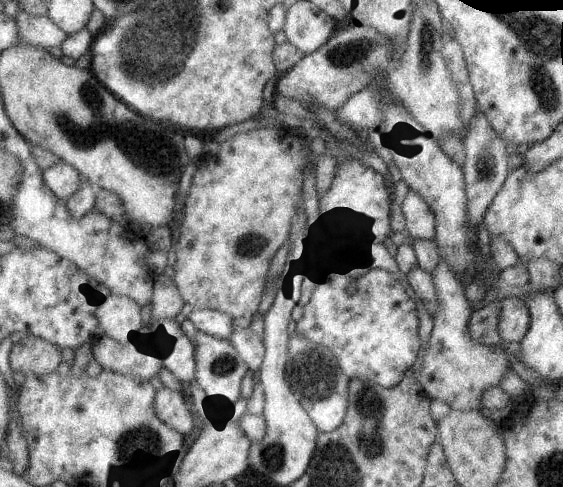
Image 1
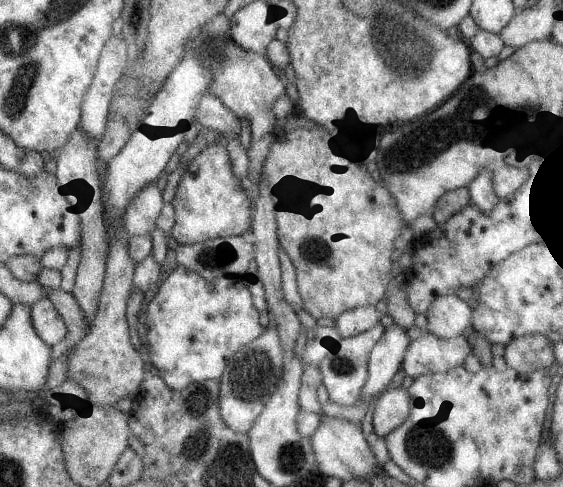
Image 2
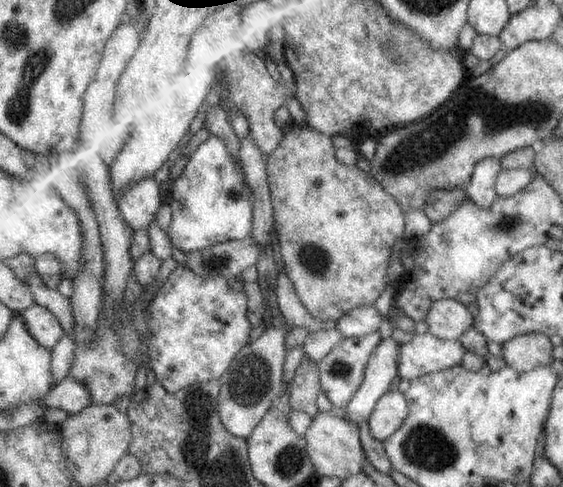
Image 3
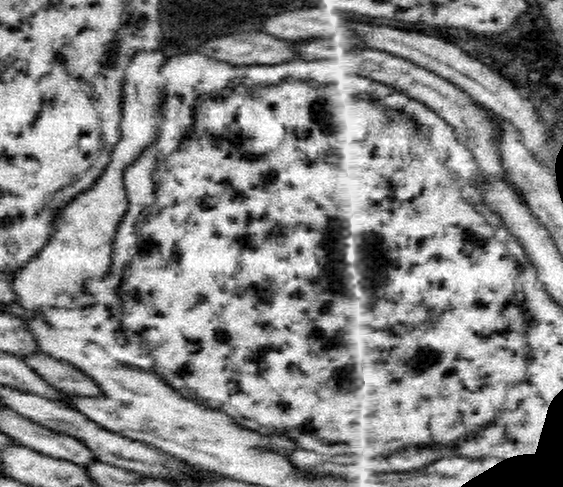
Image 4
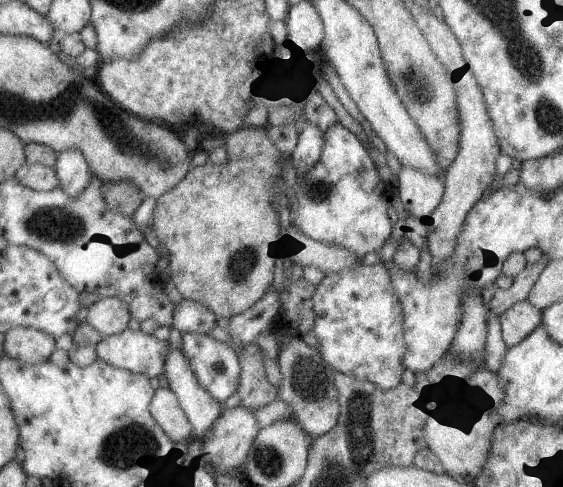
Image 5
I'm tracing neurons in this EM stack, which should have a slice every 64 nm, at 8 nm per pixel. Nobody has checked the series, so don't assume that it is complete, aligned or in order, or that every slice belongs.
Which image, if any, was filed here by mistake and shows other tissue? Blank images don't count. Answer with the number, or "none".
4

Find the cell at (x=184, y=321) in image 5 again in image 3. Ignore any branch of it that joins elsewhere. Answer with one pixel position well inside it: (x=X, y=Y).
(x=364, y=320)

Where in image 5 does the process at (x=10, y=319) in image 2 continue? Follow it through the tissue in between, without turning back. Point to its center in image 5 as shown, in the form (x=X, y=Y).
(x=541, y=376)

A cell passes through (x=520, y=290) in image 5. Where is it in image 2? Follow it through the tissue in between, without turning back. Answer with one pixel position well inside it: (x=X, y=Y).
(x=76, y=323)

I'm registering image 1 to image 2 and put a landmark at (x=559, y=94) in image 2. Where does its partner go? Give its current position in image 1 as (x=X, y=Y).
(x=3, y=94)

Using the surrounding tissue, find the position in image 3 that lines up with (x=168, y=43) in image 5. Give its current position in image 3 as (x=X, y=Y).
(x=390, y=46)

